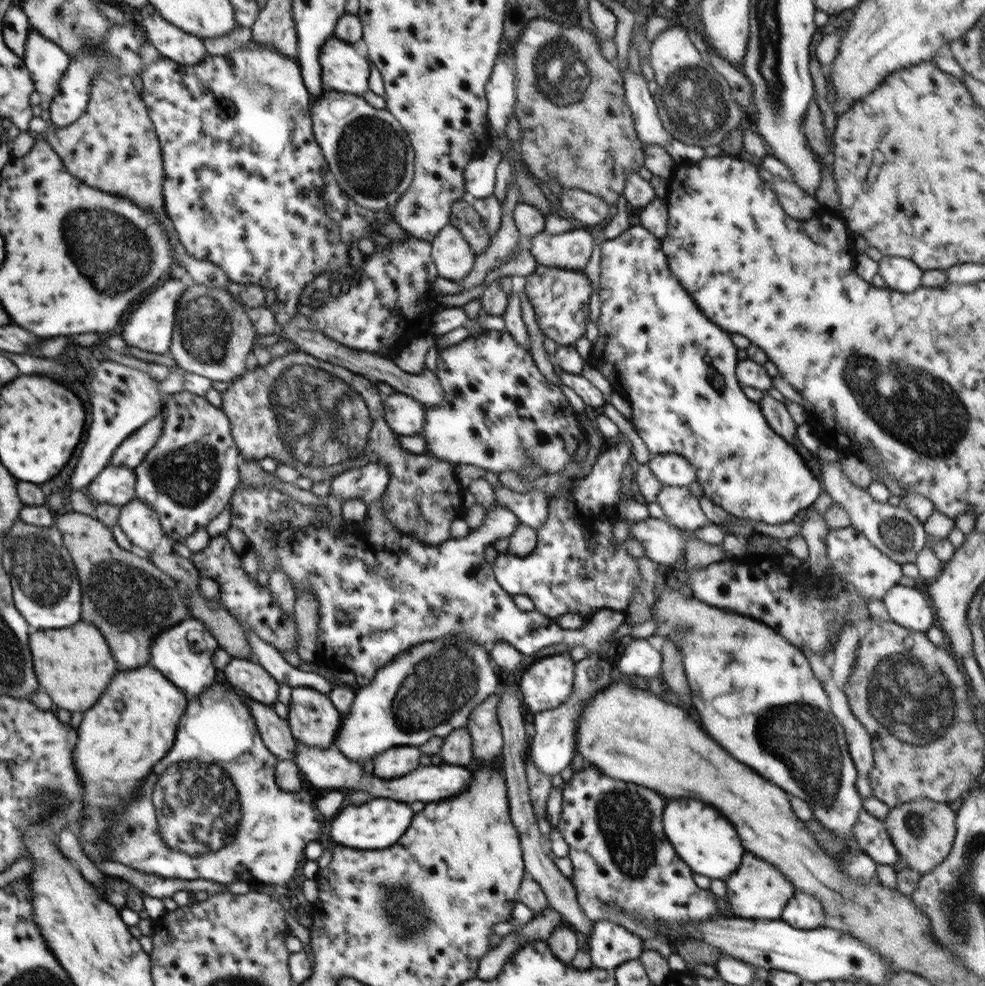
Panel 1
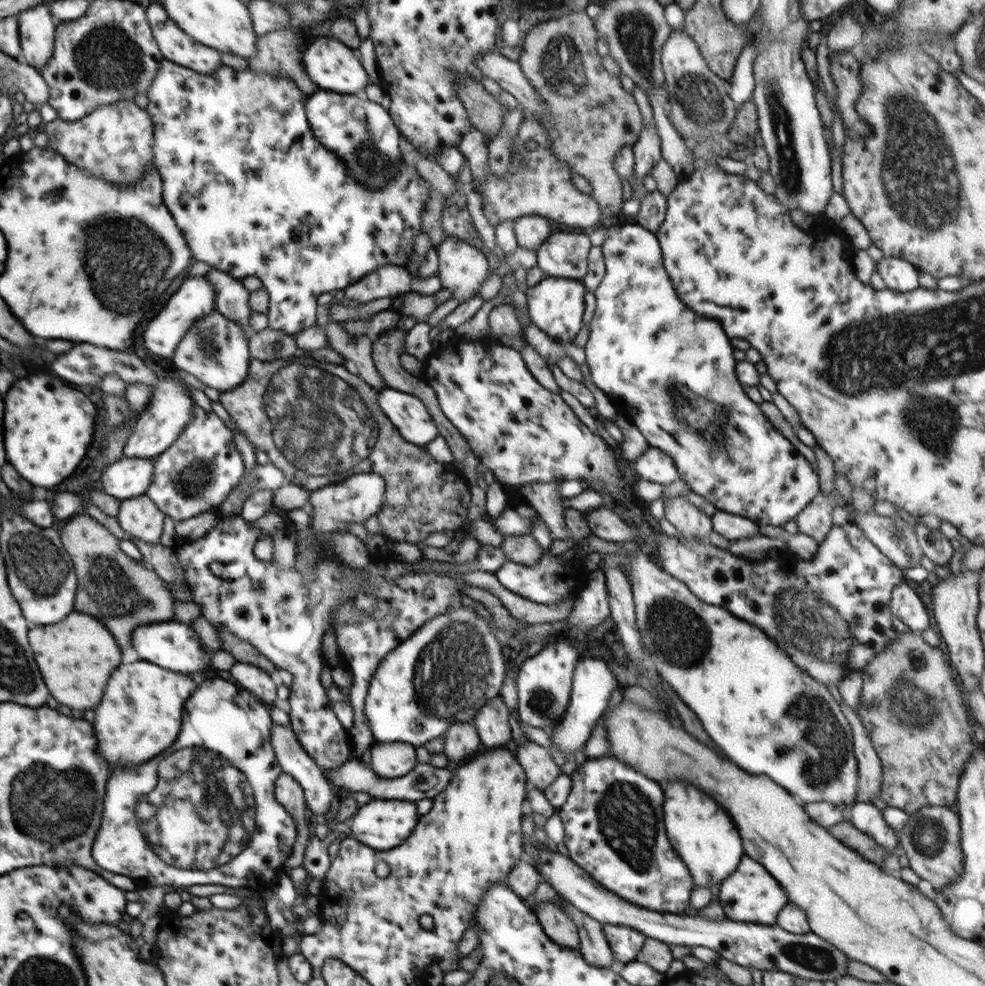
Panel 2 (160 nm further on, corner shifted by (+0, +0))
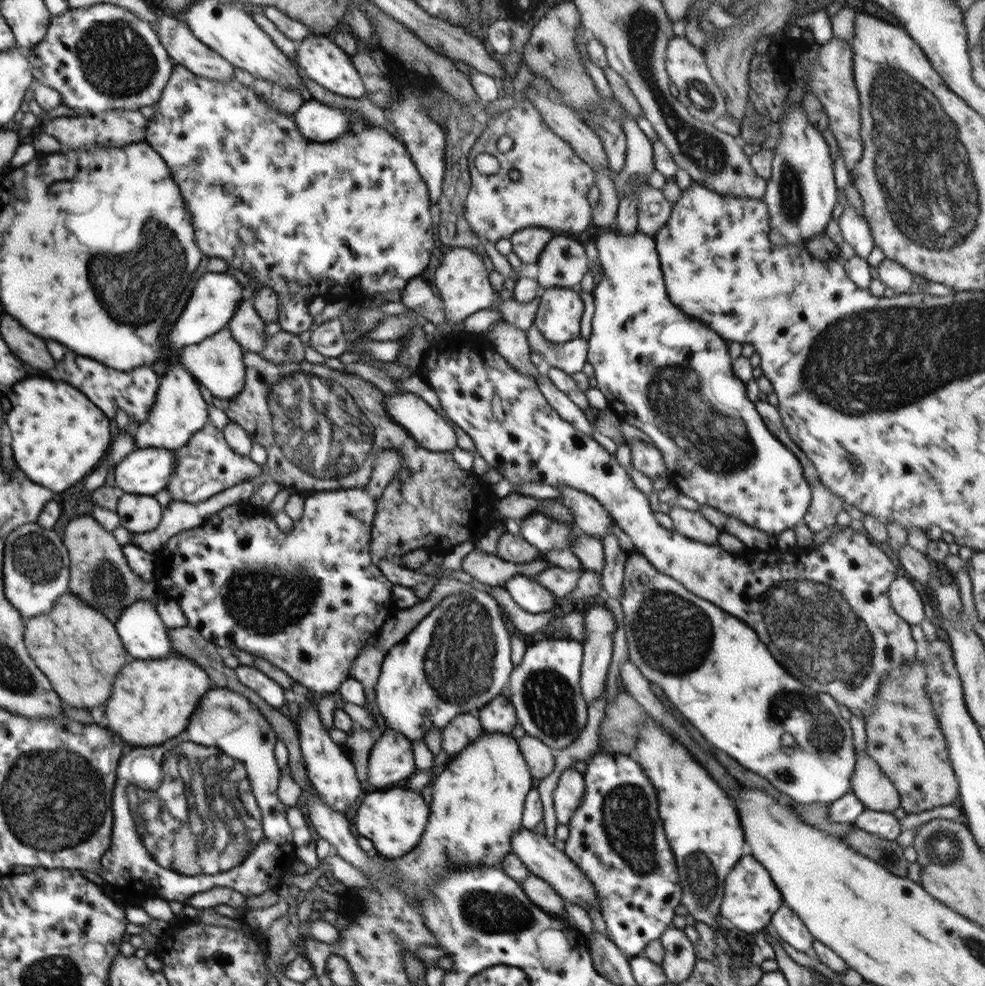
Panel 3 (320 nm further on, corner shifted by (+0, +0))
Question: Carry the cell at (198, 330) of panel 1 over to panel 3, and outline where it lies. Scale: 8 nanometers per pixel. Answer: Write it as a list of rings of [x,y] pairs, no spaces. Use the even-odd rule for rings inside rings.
[[[226,326],[220,333],[212,335],[203,342],[182,348],[179,358],[180,364],[196,378],[200,385],[208,388],[214,397],[224,402],[234,399],[245,386],[243,356],[243,349]]]

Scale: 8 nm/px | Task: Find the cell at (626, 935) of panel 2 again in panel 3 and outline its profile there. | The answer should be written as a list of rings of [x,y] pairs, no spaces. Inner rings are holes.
[[[596,752],[592,761],[587,764],[586,772],[583,775],[586,783],[583,801],[580,803],[577,812],[574,813],[574,817],[570,819],[570,823],[568,823],[570,834],[568,840],[566,840],[562,847],[568,859],[572,860],[576,866],[582,869],[582,872],[588,877],[588,881],[592,881],[592,885],[594,885],[594,889],[596,889],[596,897],[598,897],[599,911],[603,914],[603,919],[607,924],[608,938],[610,938],[617,948],[628,958],[636,957],[642,955],[650,940],[660,938],[663,931],[671,926],[672,918],[674,918],[675,915],[674,910],[682,901],[682,886],[680,885],[680,878],[678,877],[676,860],[666,839],[663,821],[660,819],[656,789],[644,774],[642,768],[640,768],[639,762],[633,754]]]

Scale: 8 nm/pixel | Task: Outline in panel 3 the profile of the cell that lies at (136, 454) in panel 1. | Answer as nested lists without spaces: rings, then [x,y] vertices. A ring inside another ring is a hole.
[[[180,361],[174,366],[169,366],[160,380],[156,401],[148,412],[148,418],[138,426],[134,434],[136,448],[154,447],[171,451],[182,448],[195,432],[210,422],[209,405],[204,401],[200,391],[199,382]]]

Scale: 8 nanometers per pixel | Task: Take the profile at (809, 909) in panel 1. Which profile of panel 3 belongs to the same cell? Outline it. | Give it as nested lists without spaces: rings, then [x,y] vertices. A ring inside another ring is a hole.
[[[782,905],[771,918],[776,934],[802,953],[812,951],[813,936],[800,917],[787,905]]]

